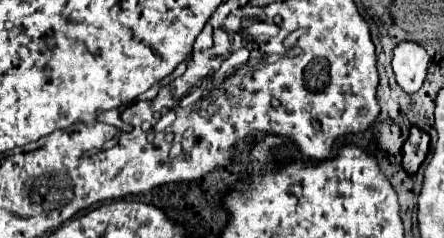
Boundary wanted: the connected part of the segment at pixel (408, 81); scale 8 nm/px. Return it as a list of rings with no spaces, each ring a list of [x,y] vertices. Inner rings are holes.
[[[402,41],[392,49],[392,69],[396,75],[398,85],[406,93],[416,93],[424,79],[428,69],[428,53],[422,45],[412,41]]]

